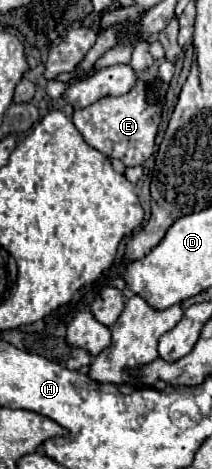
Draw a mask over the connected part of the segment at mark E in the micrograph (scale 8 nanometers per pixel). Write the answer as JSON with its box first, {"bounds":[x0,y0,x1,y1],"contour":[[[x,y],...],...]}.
{"bounds":[73,78,163,166],"contour":[[[139,78],[127,94],[117,98],[101,98],[83,110],[77,110],[73,114],[73,122],[91,148],[103,152],[107,158],[121,160],[125,166],[141,166],[155,152],[161,112],[163,100],[151,94],[149,84]]]}

